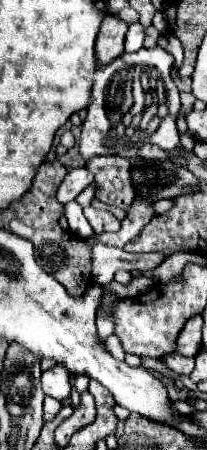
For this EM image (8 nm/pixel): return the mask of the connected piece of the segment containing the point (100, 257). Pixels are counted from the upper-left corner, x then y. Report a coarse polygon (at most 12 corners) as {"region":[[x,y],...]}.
{"region":[[90,236],[92,278],[108,284],[114,272],[146,272],[164,260],[158,254],[128,254]]}

